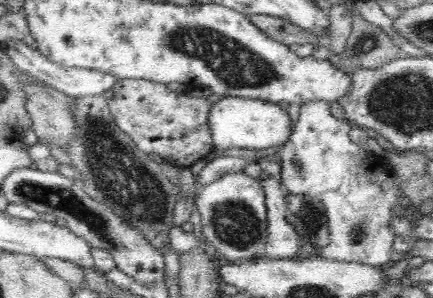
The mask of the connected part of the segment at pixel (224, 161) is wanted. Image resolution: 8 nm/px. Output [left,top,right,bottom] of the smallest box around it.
[199,152,282,186]

